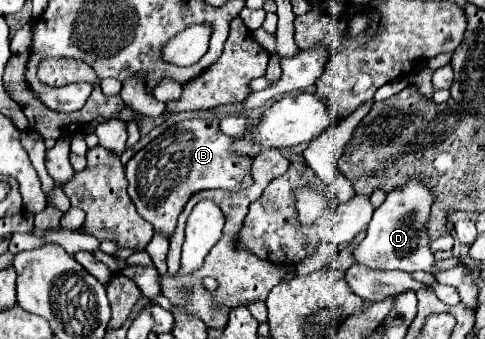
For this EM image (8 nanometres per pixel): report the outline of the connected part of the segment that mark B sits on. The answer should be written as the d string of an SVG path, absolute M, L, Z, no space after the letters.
M193 118L177 122L127 162L125 176L129 180L129 196L141 218L147 220L157 234L165 238L173 236L179 212L193 194L209 188L239 190L251 184L251 160L227 156L227 144L231 144L231 136L219 130L219 120Z

